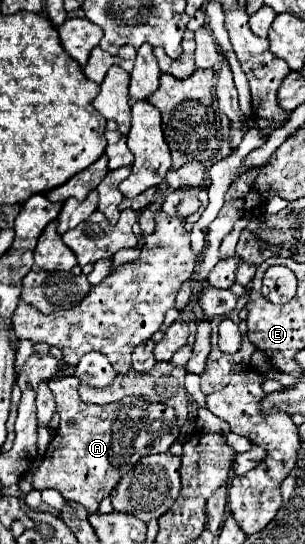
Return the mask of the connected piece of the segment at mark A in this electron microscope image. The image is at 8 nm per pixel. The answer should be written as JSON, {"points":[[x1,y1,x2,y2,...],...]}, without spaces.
{"points":[[53,377,49,381,61,423,35,473,33,489,57,489,67,501,81,503,87,513,95,513,99,503,141,457,163,453,171,447,179,427,175,411,167,405,137,397,123,397,109,405,87,405,79,399,77,387,75,377]]}

